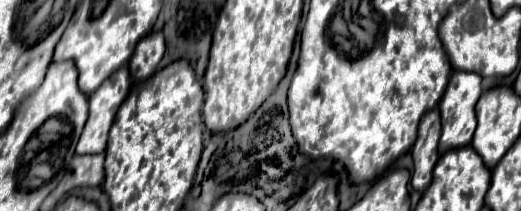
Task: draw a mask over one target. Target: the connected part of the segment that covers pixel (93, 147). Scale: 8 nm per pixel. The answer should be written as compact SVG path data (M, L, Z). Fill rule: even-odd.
M128 68L118 69L90 95L90 115L83 128L82 137L76 145L78 155L104 153L108 143L108 131L116 117L118 107L130 91Z

